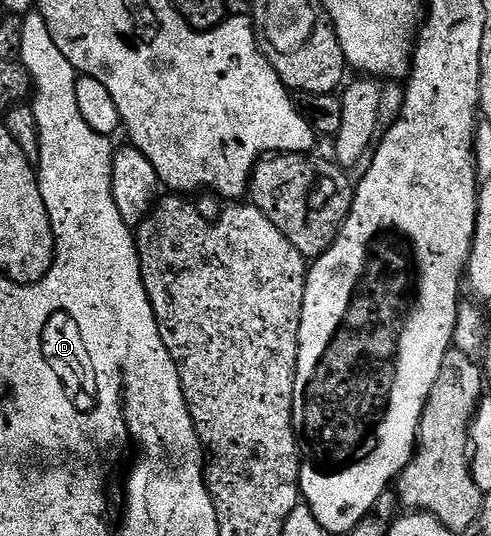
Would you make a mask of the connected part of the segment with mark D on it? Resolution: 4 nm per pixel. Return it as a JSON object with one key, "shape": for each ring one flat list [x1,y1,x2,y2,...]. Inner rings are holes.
{"shape":[[54,309,54,313,46,313,42,329,38,329,38,357,42,357,42,365,54,373,54,381,58,381,58,393,66,397,66,405,70,405,78,417,94,417,94,413,102,409,102,385,98,385,94,353,90,353,90,345,86,345,86,333,82,333,82,325,78,325,78,317,74,317,70,309]]}

